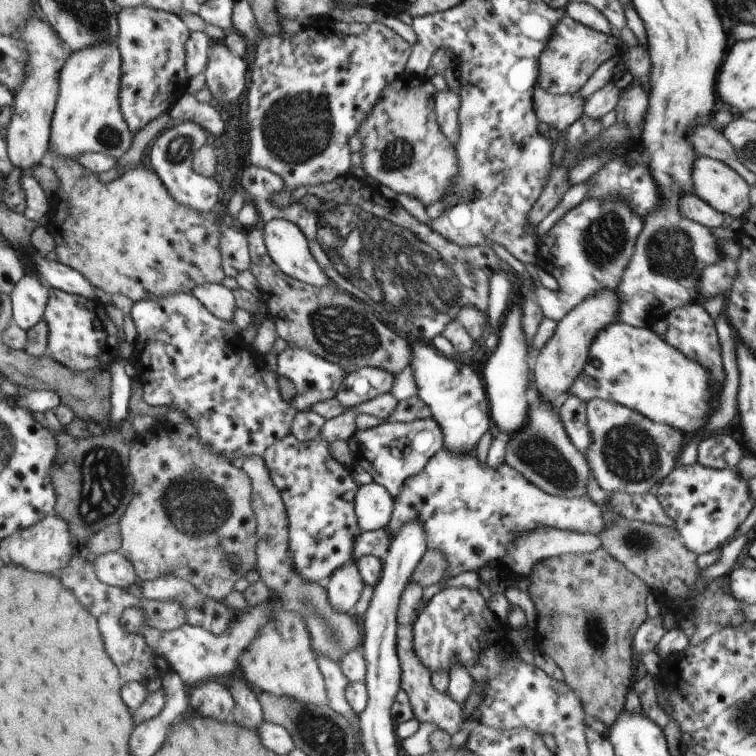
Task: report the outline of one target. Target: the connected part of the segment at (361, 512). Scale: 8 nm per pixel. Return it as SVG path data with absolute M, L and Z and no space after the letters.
M374 482L359 486L355 496L355 515L360 530L386 530L394 501L385 486Z

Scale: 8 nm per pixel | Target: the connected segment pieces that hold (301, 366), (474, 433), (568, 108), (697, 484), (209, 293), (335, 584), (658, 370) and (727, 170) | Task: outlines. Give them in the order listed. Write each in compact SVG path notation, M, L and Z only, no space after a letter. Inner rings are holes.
M286 347L281 354L277 354L277 374L294 384L296 396L291 404L298 411L308 411L314 404L336 397L347 373L339 364L328 362L306 349Z
M412 342L412 364L409 365L412 372L414 372L414 380L416 380L416 395L430 407L432 417L438 422L438 426L442 428L443 448L450 450L452 454L470 454L470 452L474 452L480 438L489 429L494 430L488 397L476 372L461 361L446 358L428 342Z
M534 86L534 112L540 122L546 122L558 131L570 128L574 122L584 116L586 98L575 94L554 95L544 92L540 86Z
M696 462L688 466L676 465L674 470L654 488L660 506L668 518L674 520L684 548L702 555L732 538L738 526L748 518L755 498L748 490L748 480L740 476L740 466L725 469L706 468Z
M200 284L191 292L199 297L214 316L232 324L236 312L236 300L233 291L220 284Z
M354 560L336 568L322 586L336 612L355 614L354 606L364 590L365 582Z
M616 321L598 332L588 350L588 362L584 365L580 376L572 384L569 394L582 400L593 398L614 401L622 406L640 412L651 421L667 424L680 430L683 434L696 438L704 426L708 426L710 416L714 414L717 402L712 404L710 390L710 370L702 368L698 362L690 360L670 344L666 344L650 327L638 328Z
M697 157L692 167L692 184L696 196L724 215L741 217L751 207L748 198L750 186L738 172L726 163L710 157Z

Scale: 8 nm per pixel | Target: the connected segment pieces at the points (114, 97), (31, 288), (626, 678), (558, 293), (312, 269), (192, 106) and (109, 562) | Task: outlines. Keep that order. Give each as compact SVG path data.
M117 40L110 42L98 41L94 46L86 46L82 50L72 52L60 70L60 96L56 107L54 122L52 123L52 148L54 155L75 160L78 156L92 152L106 155L119 160L130 148L133 135L120 112L120 92L122 60Z
M24 275L15 290L11 292L14 321L22 330L35 327L46 315L47 303L50 302L50 288L37 277Z
M602 547L589 553L566 553L547 558L536 563L527 578L530 580L528 594L538 612L533 632L536 649L559 665L565 683L582 702L583 711L600 720L606 728L612 726L625 711L626 695L631 687L632 640L640 625L648 619L646 598L651 592L647 584Z
M587 197L542 234L537 243L537 264L558 282L558 290L539 286L538 302L544 317L560 322L580 302L600 290L616 292L624 269L633 257L642 226L640 214L636 214L624 198L602 202Z
M274 219L262 223L261 227L263 229L266 250L268 250L270 258L286 276L290 276L306 284L312 284L312 286L328 286L328 282L332 280L324 270L320 268L320 264L318 264L314 256L312 256L308 240L306 240L305 234L296 224L290 222L288 219Z
M192 94L184 96L184 100L176 104L176 108L171 108L170 117L173 121L193 121L204 124L204 128L208 128L214 138L221 136L224 132L224 121L221 119L219 109L213 104L198 102Z
M120 551L89 557L95 564L96 576L104 583L127 590L133 590L138 585L134 566Z

